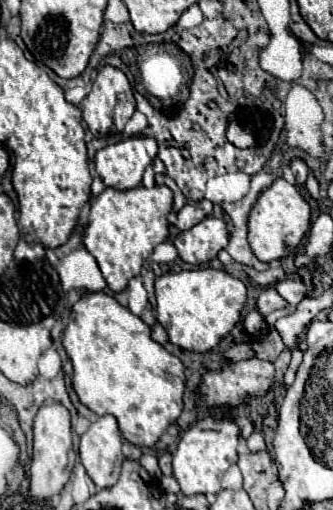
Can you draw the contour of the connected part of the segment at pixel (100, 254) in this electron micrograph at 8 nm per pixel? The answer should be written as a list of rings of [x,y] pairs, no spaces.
[[[155,185],[153,189],[135,187],[127,191],[115,191],[107,187],[91,205],[89,223],[83,231],[83,245],[95,257],[109,289],[121,293],[129,279],[137,277],[145,259],[153,249],[169,237],[167,215],[173,205],[173,193],[167,185]]]

